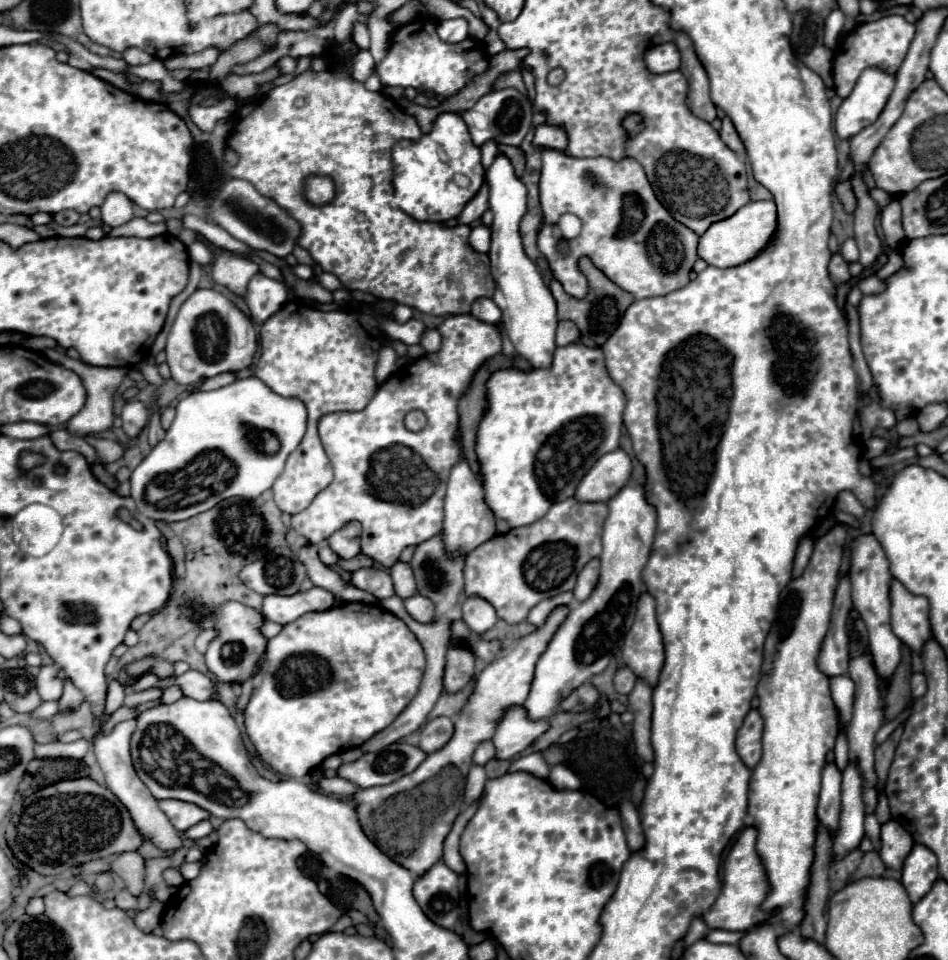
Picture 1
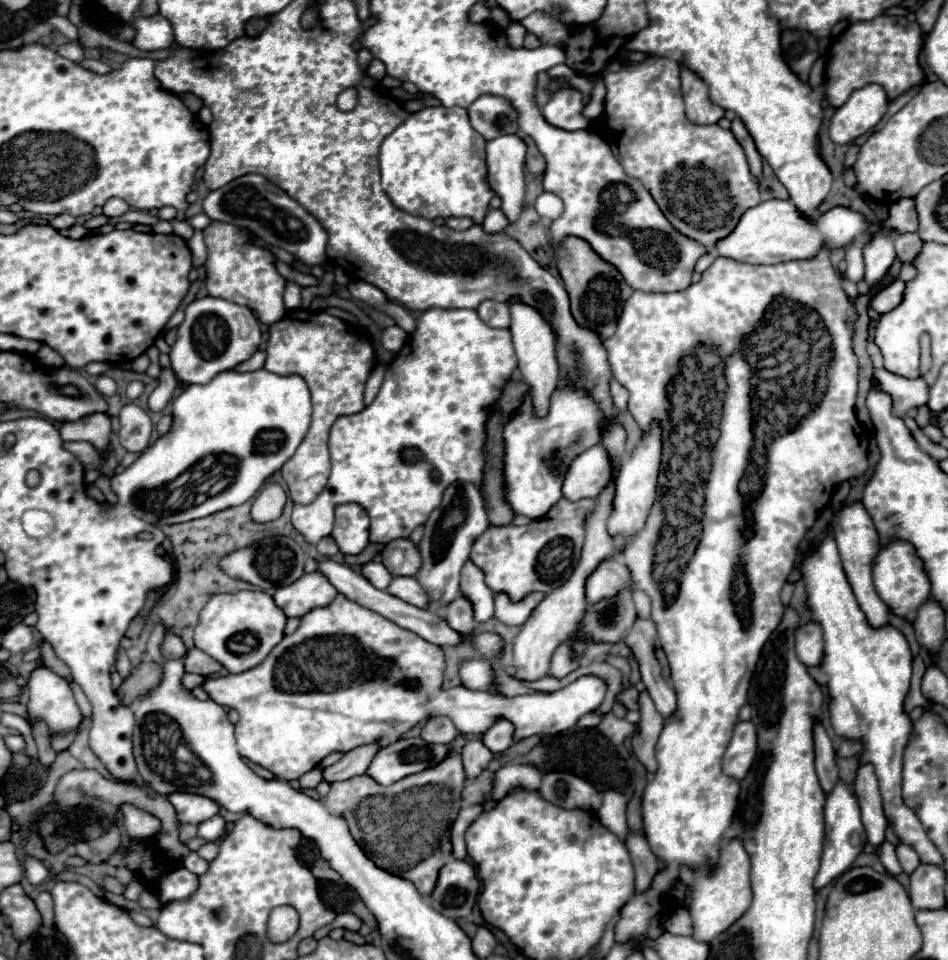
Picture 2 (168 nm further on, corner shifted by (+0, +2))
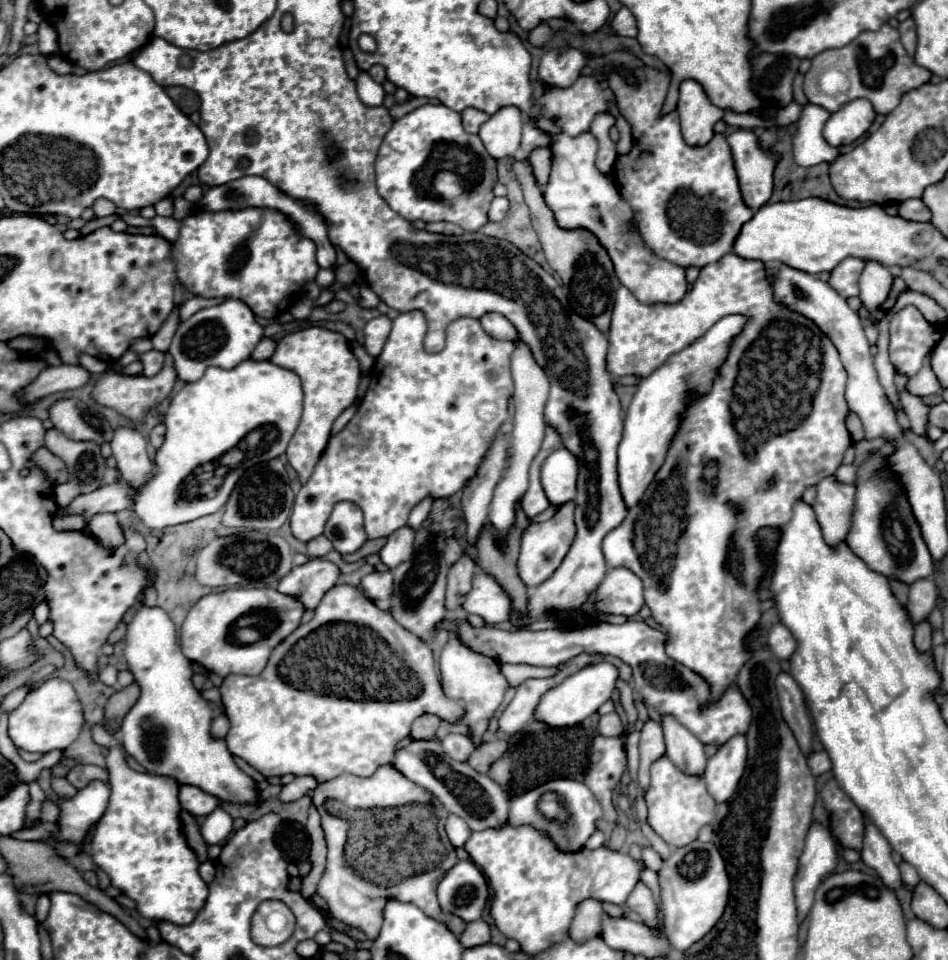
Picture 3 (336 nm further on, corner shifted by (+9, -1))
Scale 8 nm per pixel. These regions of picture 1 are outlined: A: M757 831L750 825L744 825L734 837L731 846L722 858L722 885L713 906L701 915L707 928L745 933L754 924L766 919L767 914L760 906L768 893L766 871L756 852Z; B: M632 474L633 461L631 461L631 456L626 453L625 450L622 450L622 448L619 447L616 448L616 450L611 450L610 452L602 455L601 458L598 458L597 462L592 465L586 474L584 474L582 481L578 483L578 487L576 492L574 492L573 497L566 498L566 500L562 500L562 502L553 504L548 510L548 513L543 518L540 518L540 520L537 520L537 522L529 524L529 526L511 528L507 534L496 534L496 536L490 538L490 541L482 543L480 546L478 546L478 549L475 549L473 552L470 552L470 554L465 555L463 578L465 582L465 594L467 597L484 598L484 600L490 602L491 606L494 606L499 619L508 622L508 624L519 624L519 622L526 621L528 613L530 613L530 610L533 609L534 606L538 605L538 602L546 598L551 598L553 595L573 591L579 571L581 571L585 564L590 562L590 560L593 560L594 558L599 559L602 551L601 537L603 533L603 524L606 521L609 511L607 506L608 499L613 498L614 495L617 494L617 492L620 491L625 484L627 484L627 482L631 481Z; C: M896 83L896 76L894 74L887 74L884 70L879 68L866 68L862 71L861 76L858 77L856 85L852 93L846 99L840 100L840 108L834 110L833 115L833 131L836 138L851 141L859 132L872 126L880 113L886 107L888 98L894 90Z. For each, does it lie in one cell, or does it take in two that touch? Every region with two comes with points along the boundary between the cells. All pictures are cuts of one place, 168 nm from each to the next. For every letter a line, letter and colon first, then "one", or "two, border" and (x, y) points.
A: one
B: two, border (572, 497), (579, 501), (604, 501), (606, 503)
C: one

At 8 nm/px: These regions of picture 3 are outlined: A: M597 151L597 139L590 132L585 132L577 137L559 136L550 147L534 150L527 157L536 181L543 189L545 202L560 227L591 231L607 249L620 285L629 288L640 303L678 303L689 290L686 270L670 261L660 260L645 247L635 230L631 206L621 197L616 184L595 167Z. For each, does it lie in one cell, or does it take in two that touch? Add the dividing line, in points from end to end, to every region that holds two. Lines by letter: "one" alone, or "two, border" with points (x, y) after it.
A: two, border (550, 147), (552, 151), (551, 167), (548, 182), (543, 189)

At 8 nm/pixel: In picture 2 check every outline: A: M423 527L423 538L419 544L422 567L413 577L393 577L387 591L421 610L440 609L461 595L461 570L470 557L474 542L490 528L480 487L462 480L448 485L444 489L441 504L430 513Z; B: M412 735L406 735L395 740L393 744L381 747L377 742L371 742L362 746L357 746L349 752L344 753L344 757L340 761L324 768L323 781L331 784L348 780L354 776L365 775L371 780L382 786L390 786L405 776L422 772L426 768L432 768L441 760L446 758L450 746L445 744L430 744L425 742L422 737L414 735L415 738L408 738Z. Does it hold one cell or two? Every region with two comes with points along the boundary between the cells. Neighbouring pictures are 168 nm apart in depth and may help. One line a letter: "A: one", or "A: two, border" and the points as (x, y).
A: two, border (412, 577), (427, 591), (431, 607)
B: two, border (381, 747), (367, 765), (365, 774)

